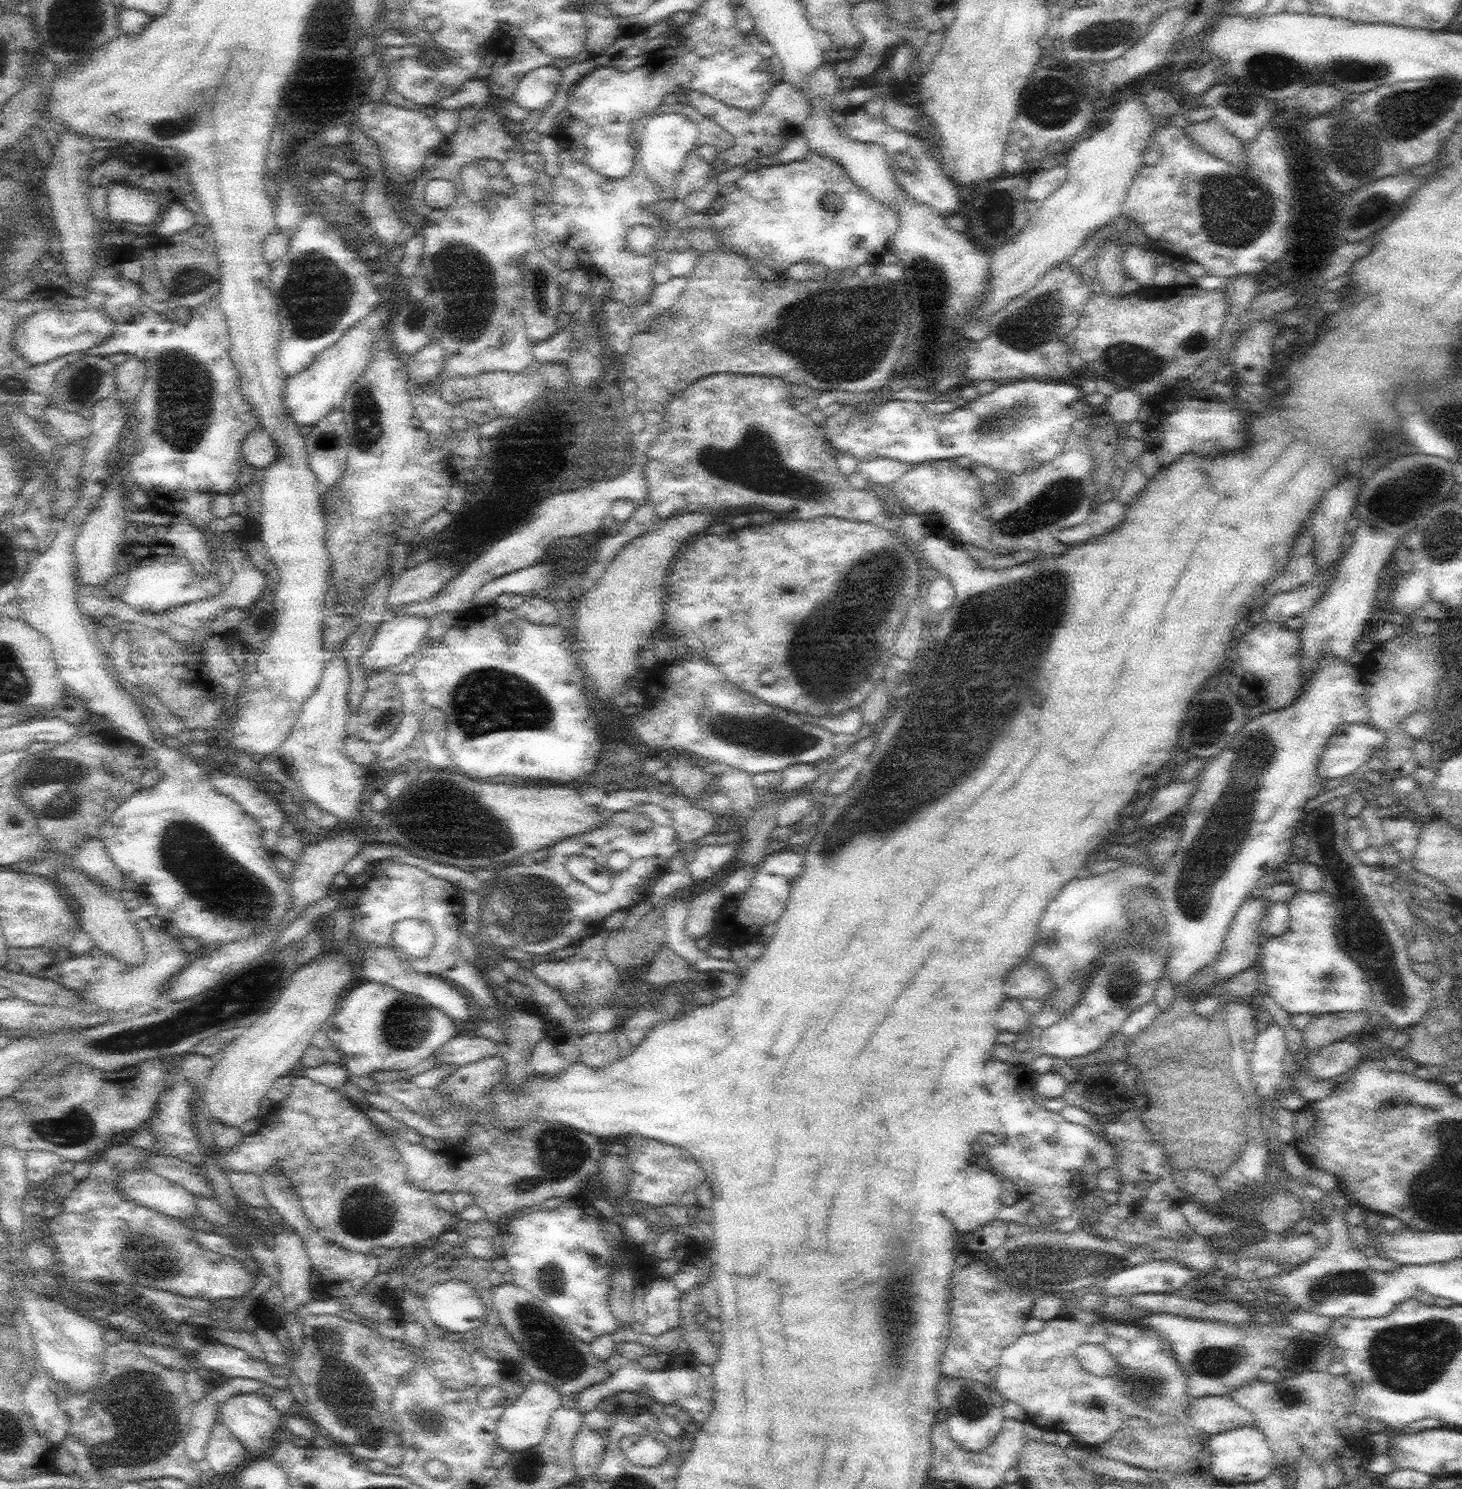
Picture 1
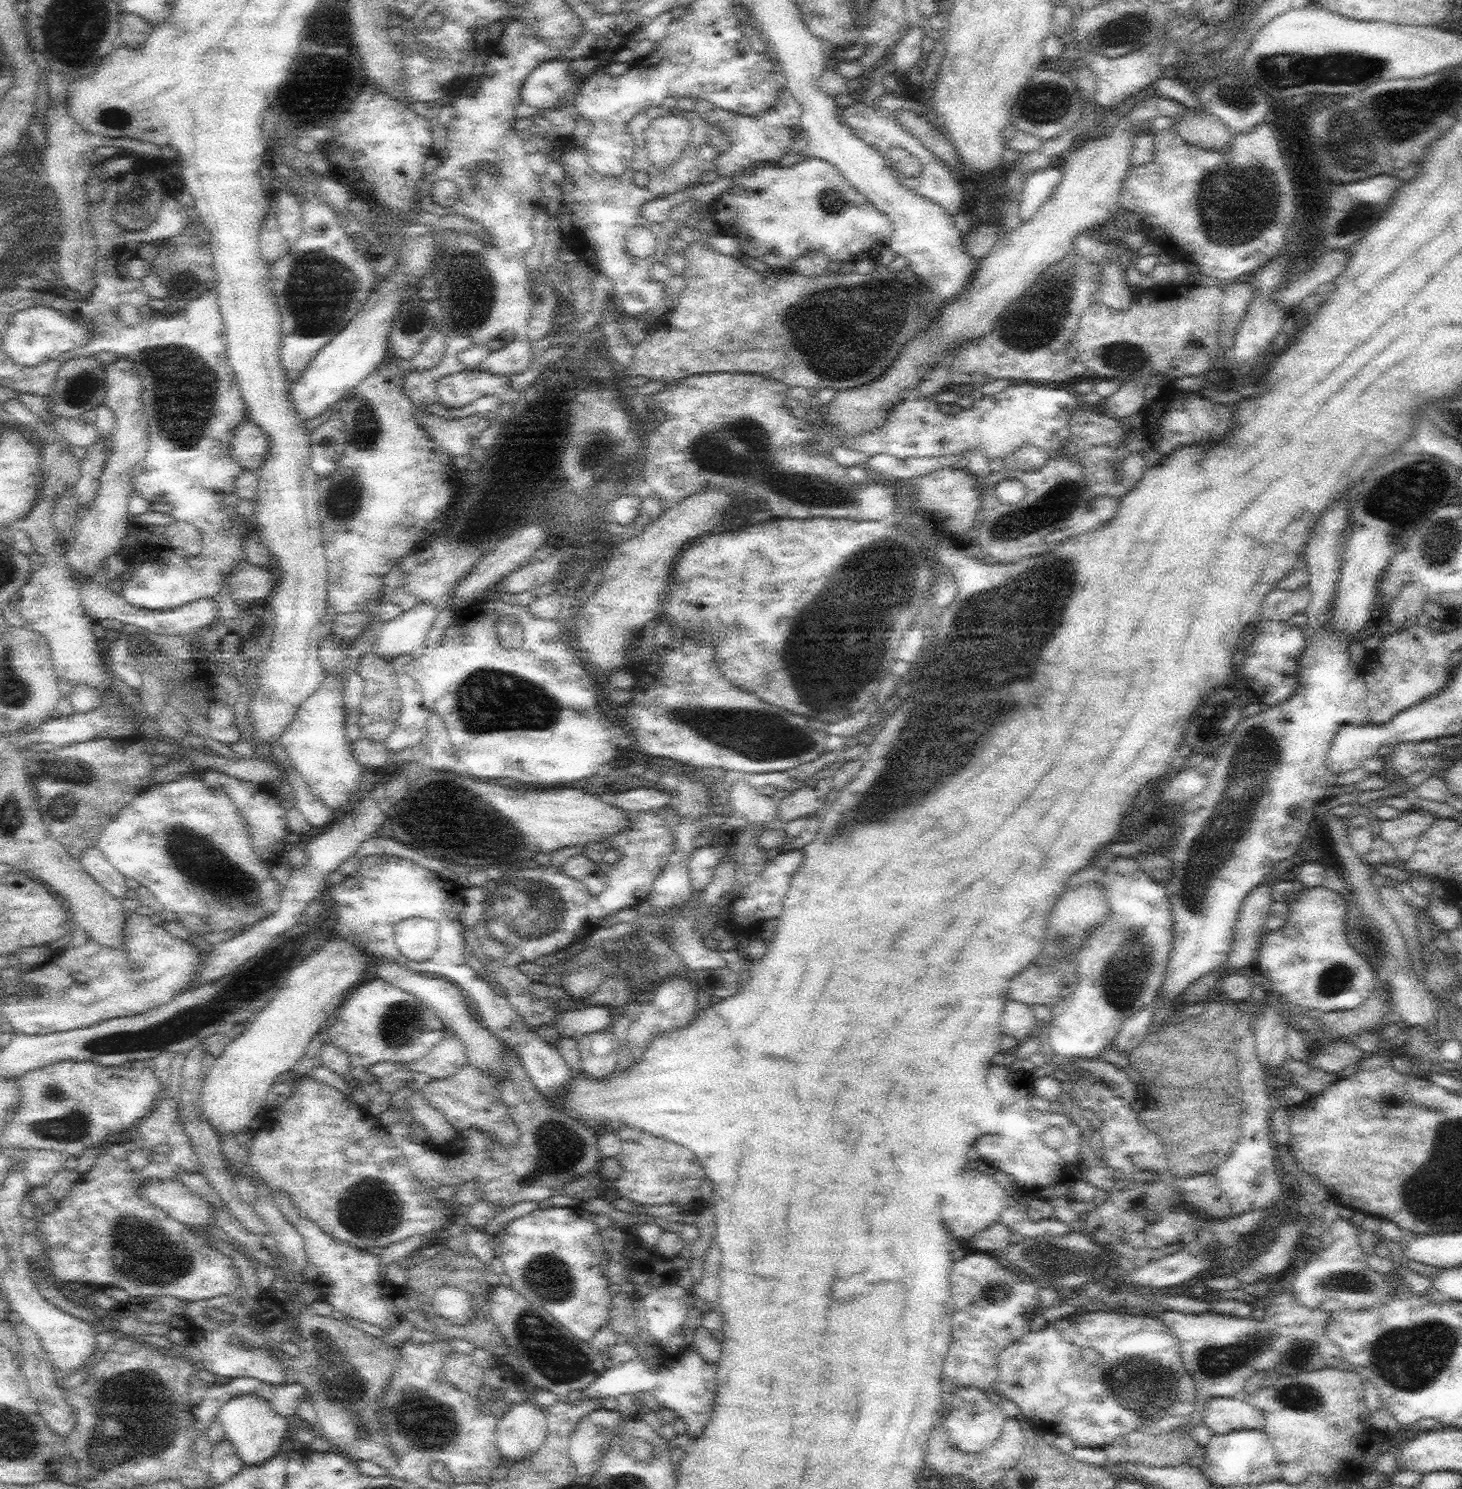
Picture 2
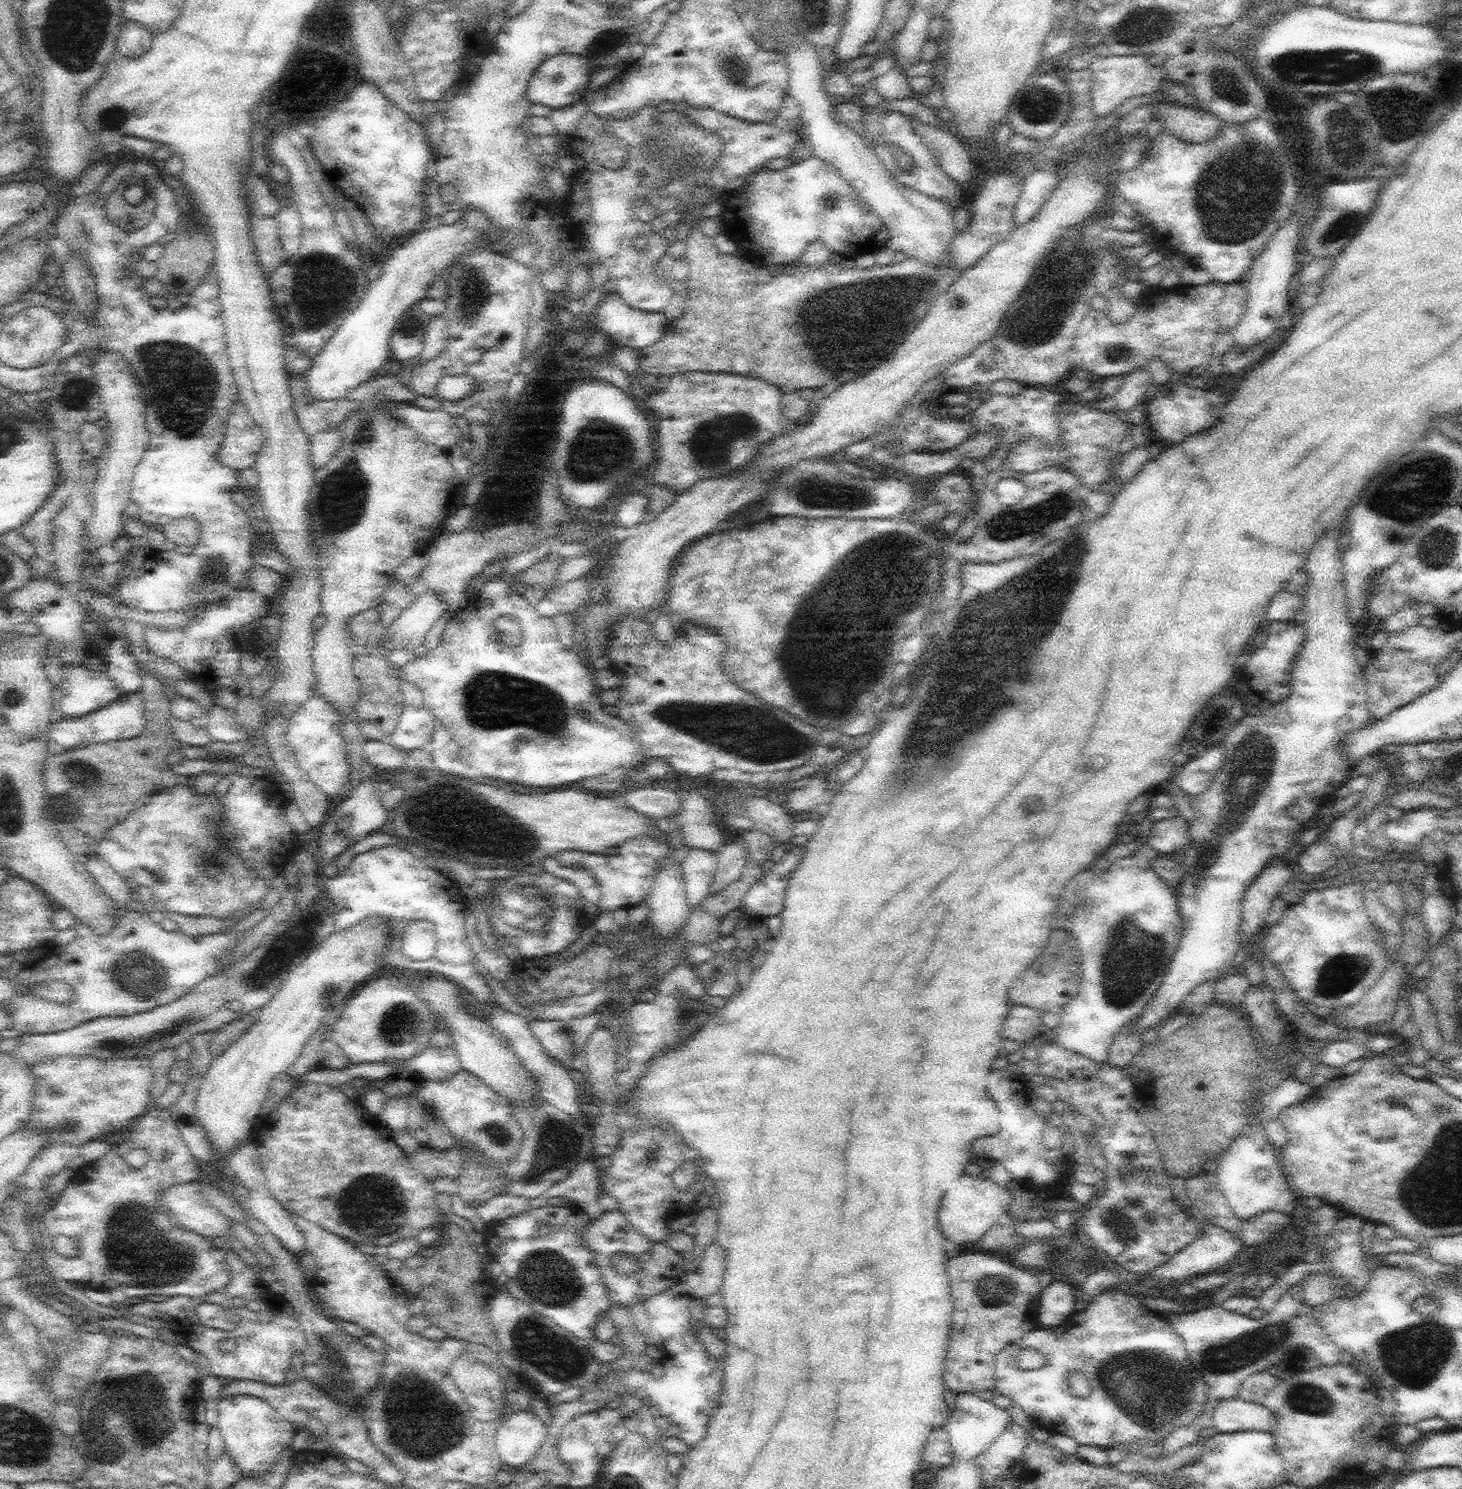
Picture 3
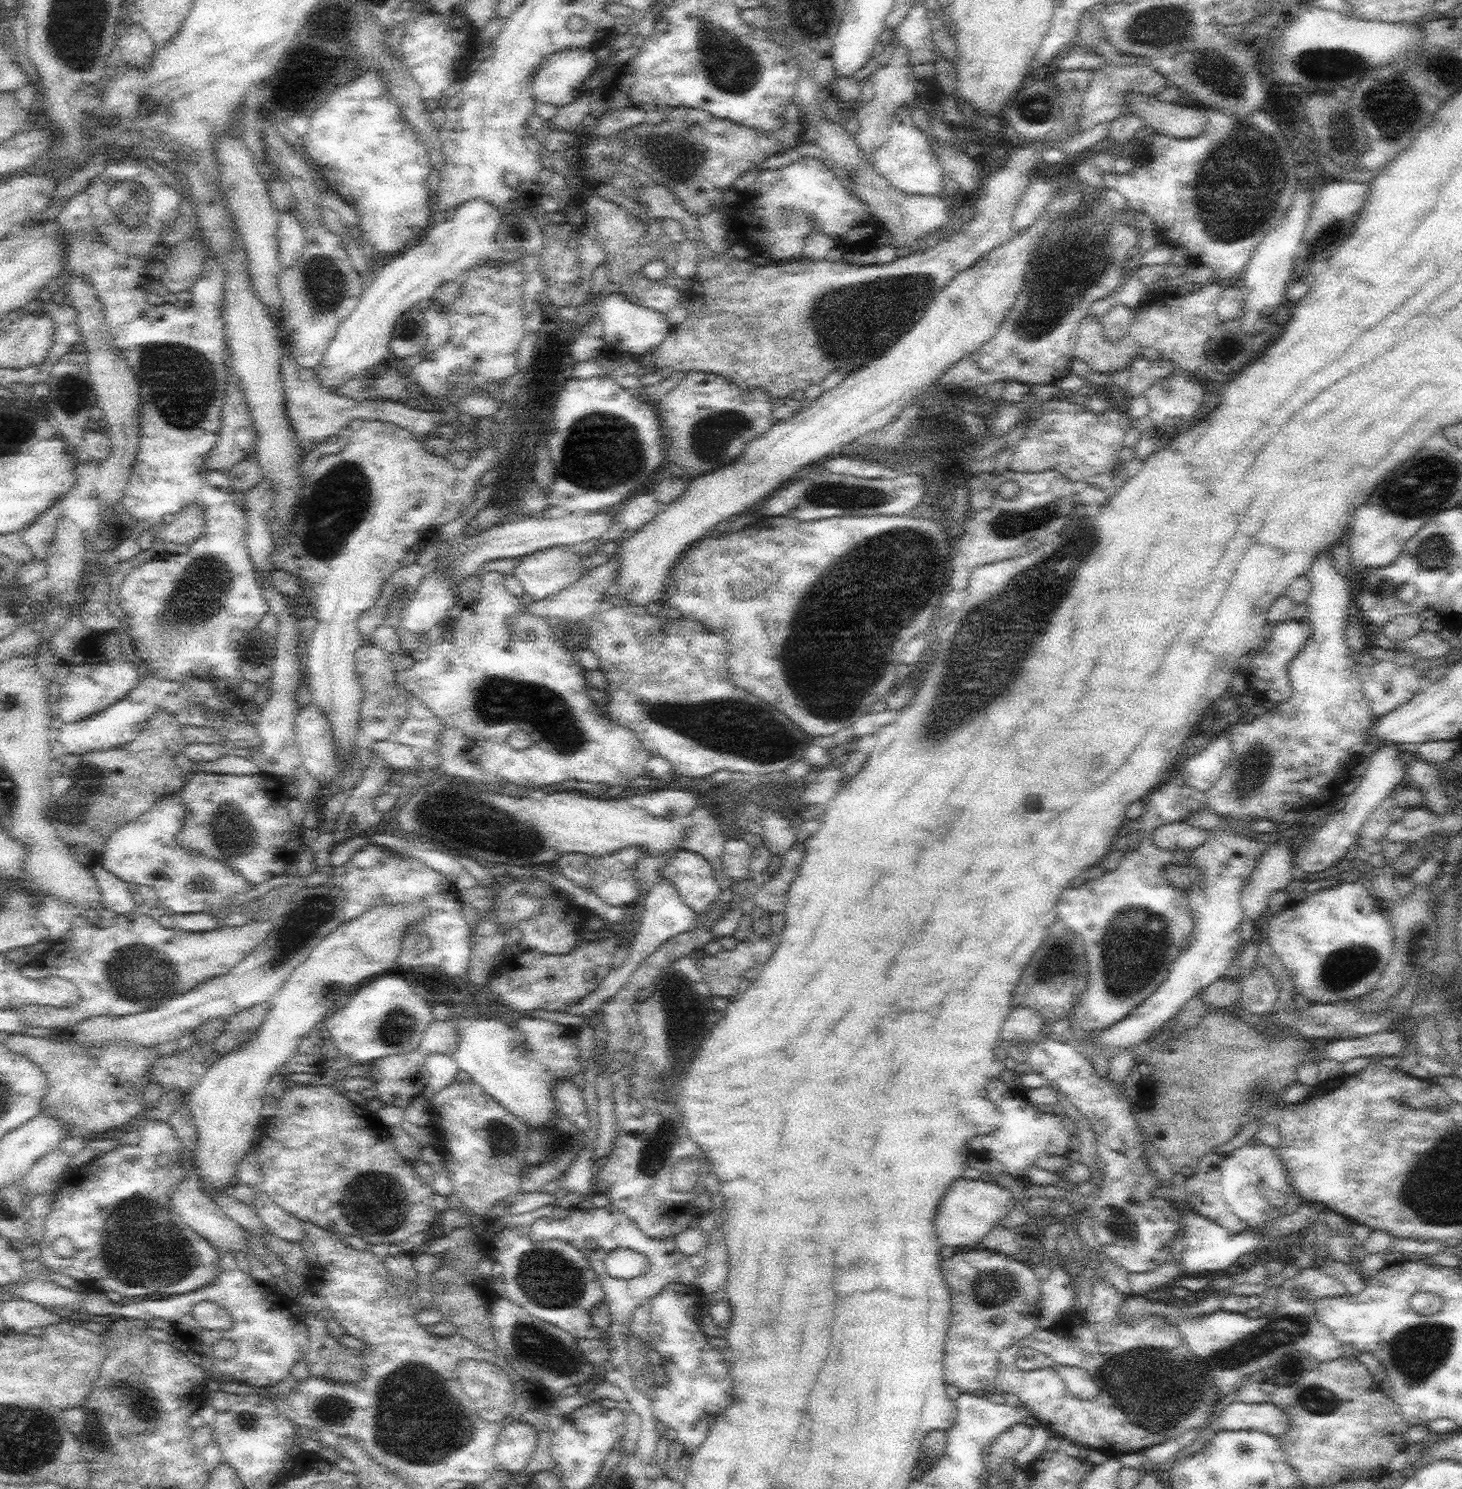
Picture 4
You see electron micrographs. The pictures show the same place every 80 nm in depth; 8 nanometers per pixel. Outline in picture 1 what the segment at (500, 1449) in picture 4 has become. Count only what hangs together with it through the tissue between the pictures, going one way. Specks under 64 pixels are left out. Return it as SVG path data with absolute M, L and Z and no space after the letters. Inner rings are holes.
M543 1380L532 1381L523 1393L511 1398L502 1413L497 1426L497 1441L506 1452L532 1450L544 1440L554 1411L562 1405L563 1396L559 1388L546 1384Z

